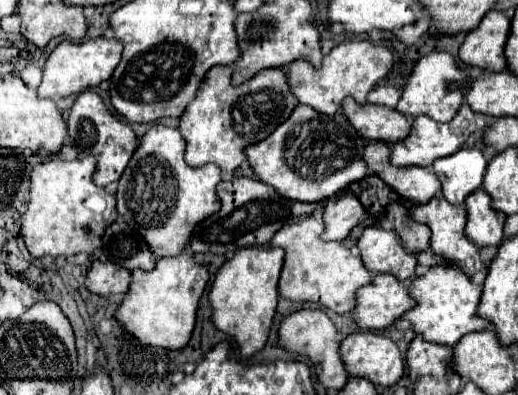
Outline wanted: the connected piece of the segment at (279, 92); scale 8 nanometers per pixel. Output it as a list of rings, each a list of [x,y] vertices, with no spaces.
[[[226,66],[208,70],[194,100],[180,116],[178,130],[186,140],[186,164],[192,168],[212,162],[222,172],[236,170],[246,160],[244,148],[272,134],[272,130],[280,126],[298,106],[280,68],[264,70],[240,86],[232,86],[230,72],[232,70]]]

